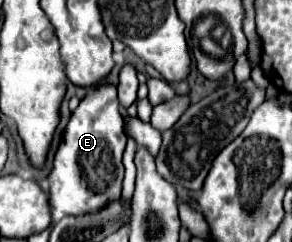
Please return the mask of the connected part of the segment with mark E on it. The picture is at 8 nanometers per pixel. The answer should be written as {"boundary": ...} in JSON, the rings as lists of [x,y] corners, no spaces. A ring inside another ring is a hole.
{"boundary":[[[103,82],[97,84],[87,96],[81,100],[77,110],[73,112],[59,150],[53,160],[53,170],[49,174],[49,200],[51,204],[69,216],[83,216],[91,212],[99,212],[111,200],[121,196],[123,184],[123,150],[127,144],[127,136],[123,132],[123,118],[119,114],[117,86]]]}

